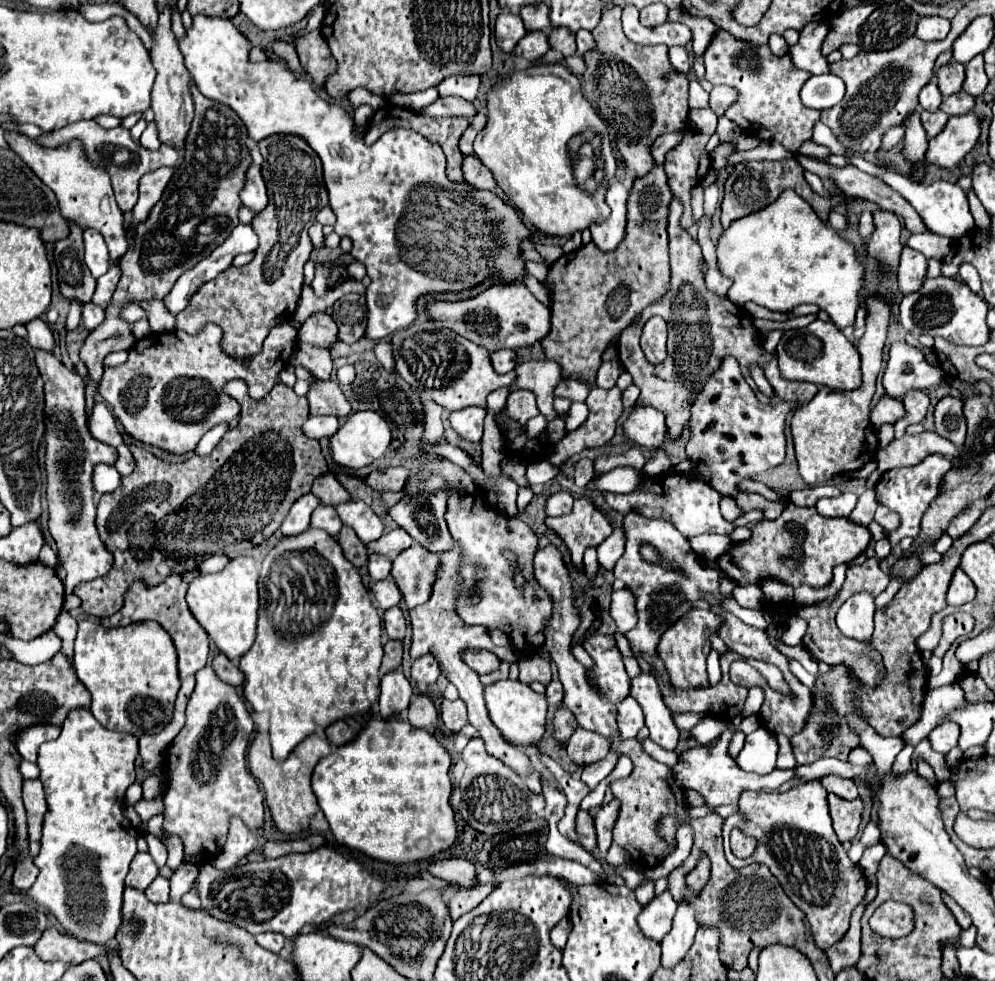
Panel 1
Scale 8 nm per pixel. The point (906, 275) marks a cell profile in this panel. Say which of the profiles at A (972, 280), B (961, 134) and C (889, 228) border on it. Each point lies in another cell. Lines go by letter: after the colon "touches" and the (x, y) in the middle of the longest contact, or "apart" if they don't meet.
A: apart
B: apart
C: touches (899, 257)

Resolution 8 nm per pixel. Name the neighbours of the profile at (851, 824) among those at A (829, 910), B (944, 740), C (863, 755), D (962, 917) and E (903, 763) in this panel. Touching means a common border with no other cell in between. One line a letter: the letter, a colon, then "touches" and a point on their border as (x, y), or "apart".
A: touches (830, 819)
B: apart
C: apart
D: apart
E: apart

